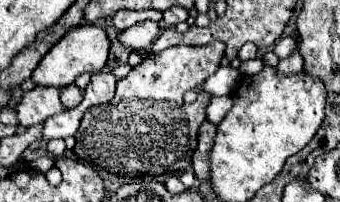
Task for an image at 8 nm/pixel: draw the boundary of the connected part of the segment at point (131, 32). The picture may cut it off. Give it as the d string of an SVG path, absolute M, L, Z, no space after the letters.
M145 20L145 22L139 22L135 26L129 26L125 30L121 30L117 34L117 40L131 52L141 52L145 50L155 38L159 36L159 26L157 22L151 22L151 20Z

